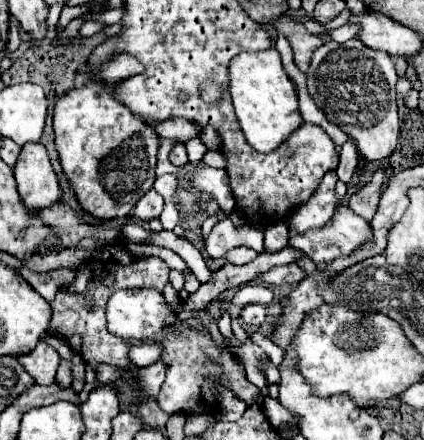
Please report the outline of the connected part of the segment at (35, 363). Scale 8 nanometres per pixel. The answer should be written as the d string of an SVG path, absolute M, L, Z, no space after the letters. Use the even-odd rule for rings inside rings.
M43 340L35 346L33 352L19 356L21 366L25 366L27 374L37 382L37 384L53 384L55 382L55 372L59 366L59 354L45 344Z

